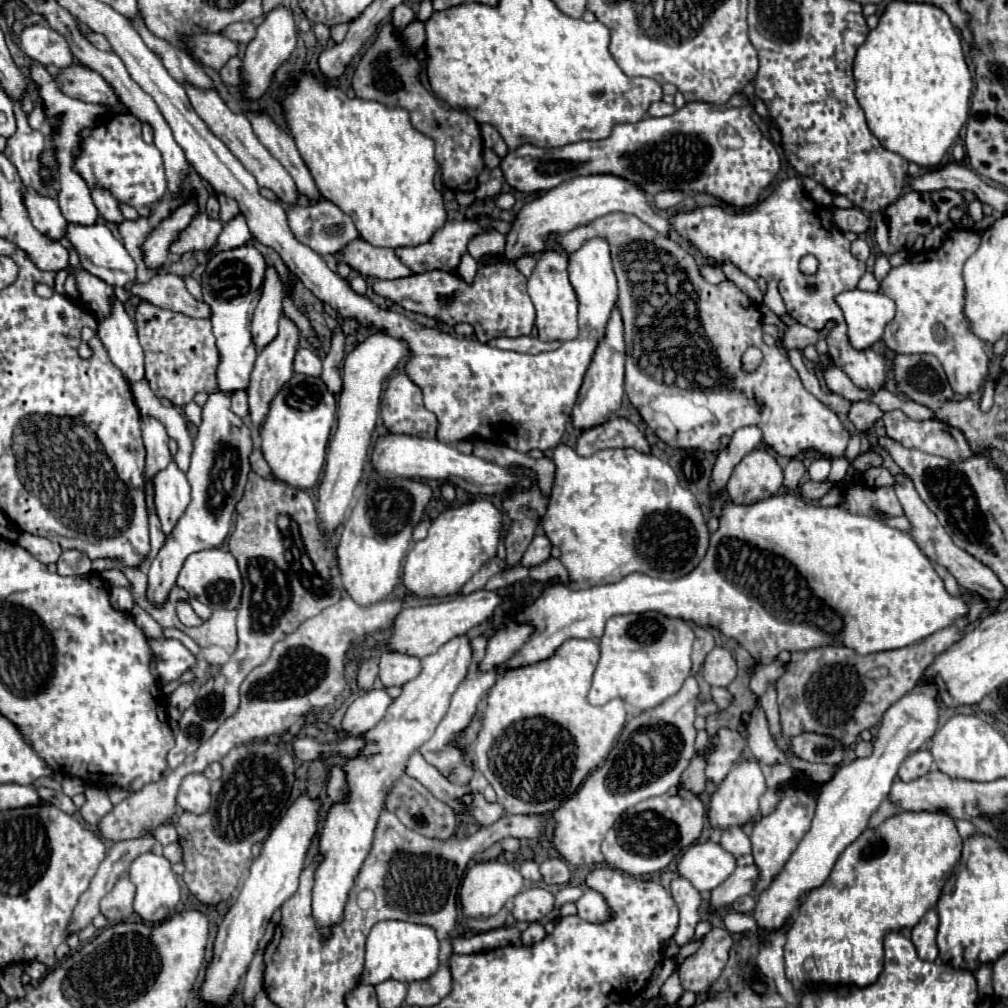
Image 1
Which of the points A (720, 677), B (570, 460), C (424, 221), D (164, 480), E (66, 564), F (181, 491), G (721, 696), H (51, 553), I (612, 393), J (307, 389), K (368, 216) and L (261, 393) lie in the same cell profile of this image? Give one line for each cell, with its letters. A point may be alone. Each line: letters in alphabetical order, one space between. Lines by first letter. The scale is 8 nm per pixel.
A
B
C K
D F
E
G
H
I
J
L

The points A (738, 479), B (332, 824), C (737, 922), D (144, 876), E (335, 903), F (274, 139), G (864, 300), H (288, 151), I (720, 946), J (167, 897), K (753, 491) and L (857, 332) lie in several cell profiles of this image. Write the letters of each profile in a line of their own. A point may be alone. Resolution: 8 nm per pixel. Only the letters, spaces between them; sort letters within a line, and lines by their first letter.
A K
B E
C
D J
F H
G L
I

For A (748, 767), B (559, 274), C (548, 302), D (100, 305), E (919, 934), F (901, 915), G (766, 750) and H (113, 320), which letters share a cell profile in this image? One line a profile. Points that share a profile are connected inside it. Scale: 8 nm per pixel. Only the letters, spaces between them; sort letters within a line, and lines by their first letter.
A
B C
D
E
F
G
H

